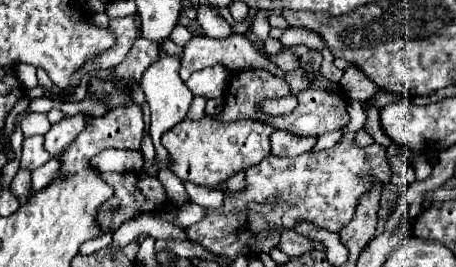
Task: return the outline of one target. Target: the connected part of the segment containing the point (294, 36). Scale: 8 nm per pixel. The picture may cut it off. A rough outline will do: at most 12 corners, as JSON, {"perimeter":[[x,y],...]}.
{"perimeter":[[288,28],[280,36],[284,48],[304,44],[310,50],[324,46],[316,32]]}

